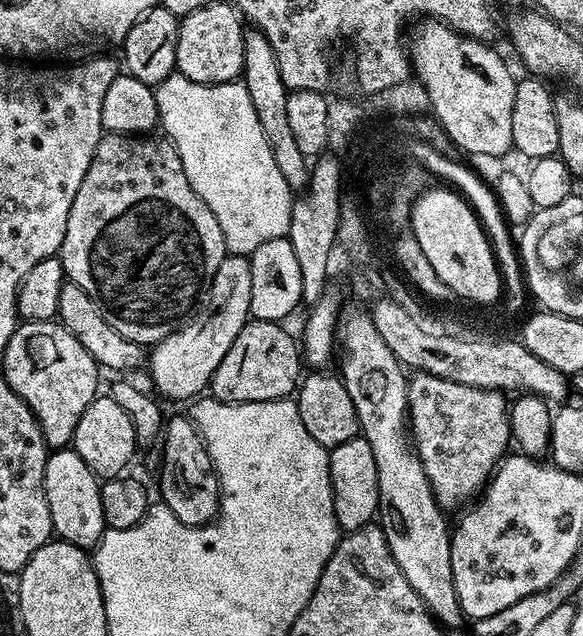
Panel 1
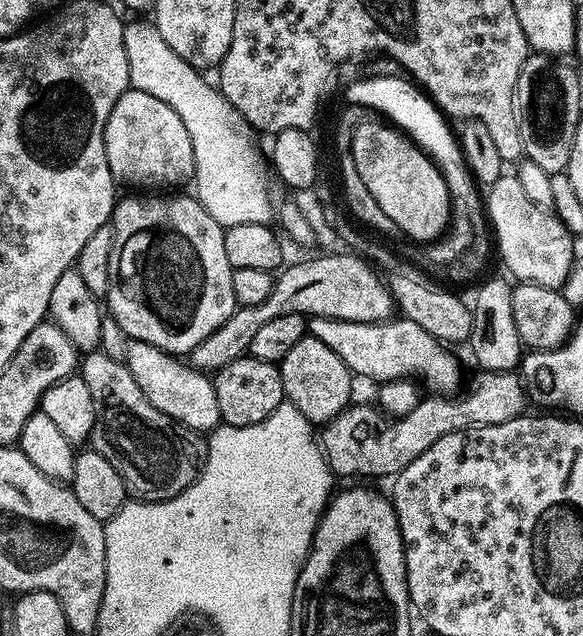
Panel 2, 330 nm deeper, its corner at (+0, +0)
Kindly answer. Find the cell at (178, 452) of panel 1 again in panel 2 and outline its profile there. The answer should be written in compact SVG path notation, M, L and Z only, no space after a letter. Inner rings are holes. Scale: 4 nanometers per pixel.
M99 350L89 352L83 357L78 374L94 397L96 417L91 451L102 454L122 474L129 497L140 502L169 500L196 481L202 464L201 449L196 449L197 433L180 427L162 410L154 410L142 390L138 390L125 361L114 361Z

